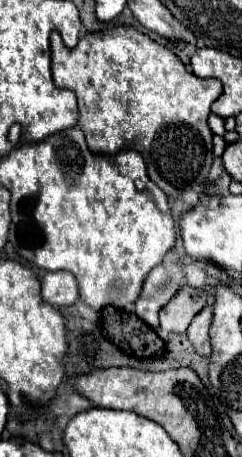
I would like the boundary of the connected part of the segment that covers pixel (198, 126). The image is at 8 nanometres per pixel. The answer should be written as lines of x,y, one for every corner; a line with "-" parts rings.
112,27
88,33
78,41
76,49
68,49
60,35
52,33
50,49
54,83
60,89
76,93
80,109
78,127
84,131
92,153
116,155
126,149
138,151
144,157
150,179
172,199
208,179
214,155
212,131
206,119
210,115
210,105
222,93
222,83
218,79
200,79
194,73
188,73
184,63
168,47
154,43
134,27

